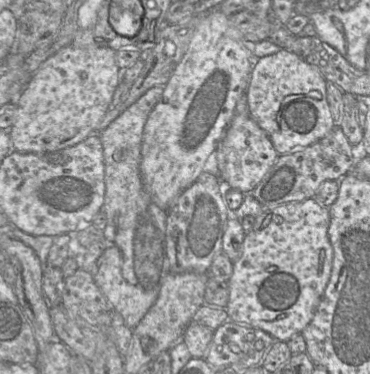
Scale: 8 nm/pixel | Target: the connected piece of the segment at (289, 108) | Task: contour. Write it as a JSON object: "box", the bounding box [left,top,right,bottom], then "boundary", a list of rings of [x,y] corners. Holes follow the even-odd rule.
{"box":[246,52,335,155],"boundary":[[[278,52],[256,59],[246,89],[250,116],[266,132],[279,155],[308,147],[324,138],[335,126],[327,100],[327,81],[320,71],[294,52]],[[318,91],[321,99],[306,94]]]}

